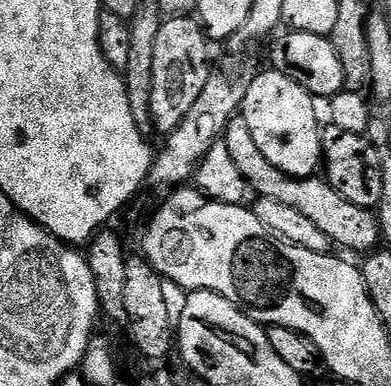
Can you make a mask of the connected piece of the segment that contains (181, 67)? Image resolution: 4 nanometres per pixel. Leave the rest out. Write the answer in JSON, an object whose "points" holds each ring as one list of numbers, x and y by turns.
{"points":[[169,16,161,23,155,44,153,65,152,119,155,132,160,135,173,133,186,119,186,111,194,107,210,72,208,66,209,38,195,16]]}

